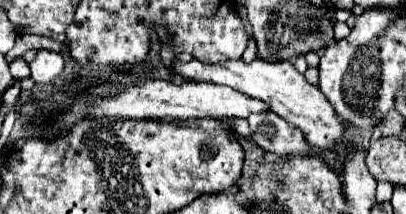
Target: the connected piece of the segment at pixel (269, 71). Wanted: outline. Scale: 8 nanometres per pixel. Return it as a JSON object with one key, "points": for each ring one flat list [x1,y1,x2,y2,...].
{"points":[[196,59,182,63,178,61,176,65,170,65,170,75,178,75,186,81,196,81,196,83,218,83,218,85,228,85,236,91,242,91,250,97,262,99,270,103,272,111,286,119,290,125,298,127,306,141,320,149,332,147,336,143,342,143,342,125,336,119,336,113,328,99,322,95,322,91,314,85,310,85,304,75,300,75,292,63,266,63,264,59,254,59,250,63,238,59,238,61,222,61,216,65,206,67,206,63,198,63]]}

